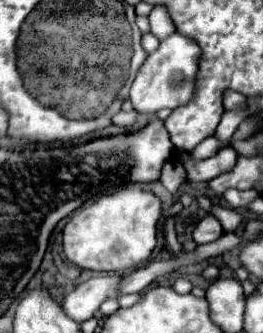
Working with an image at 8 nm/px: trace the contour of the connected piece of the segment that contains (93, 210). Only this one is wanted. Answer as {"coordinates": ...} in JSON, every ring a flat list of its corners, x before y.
{"coordinates":[[139,185,102,195,89,205,75,210,63,229,63,251,71,263,93,271,119,271,131,263,149,259,155,247,157,221,163,215,161,201]]}

